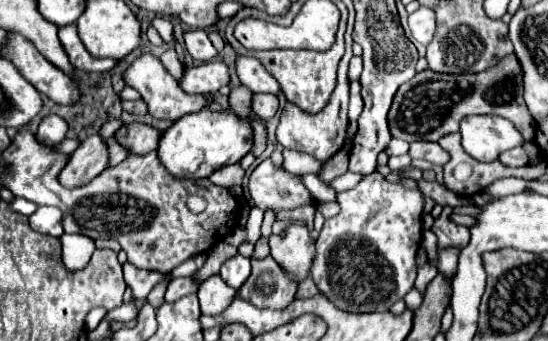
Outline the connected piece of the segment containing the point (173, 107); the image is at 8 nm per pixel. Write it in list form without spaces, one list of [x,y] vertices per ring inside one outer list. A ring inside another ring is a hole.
[[[142,54],[140,58],[136,58],[126,72],[122,74],[122,80],[126,86],[132,86],[134,90],[140,92],[140,96],[148,102],[148,112],[154,118],[168,118],[168,120],[178,120],[190,112],[198,112],[200,108],[206,108],[206,98],[204,96],[192,96],[186,94],[178,82],[168,74],[168,70],[162,66],[162,62],[152,56],[152,54]]]

